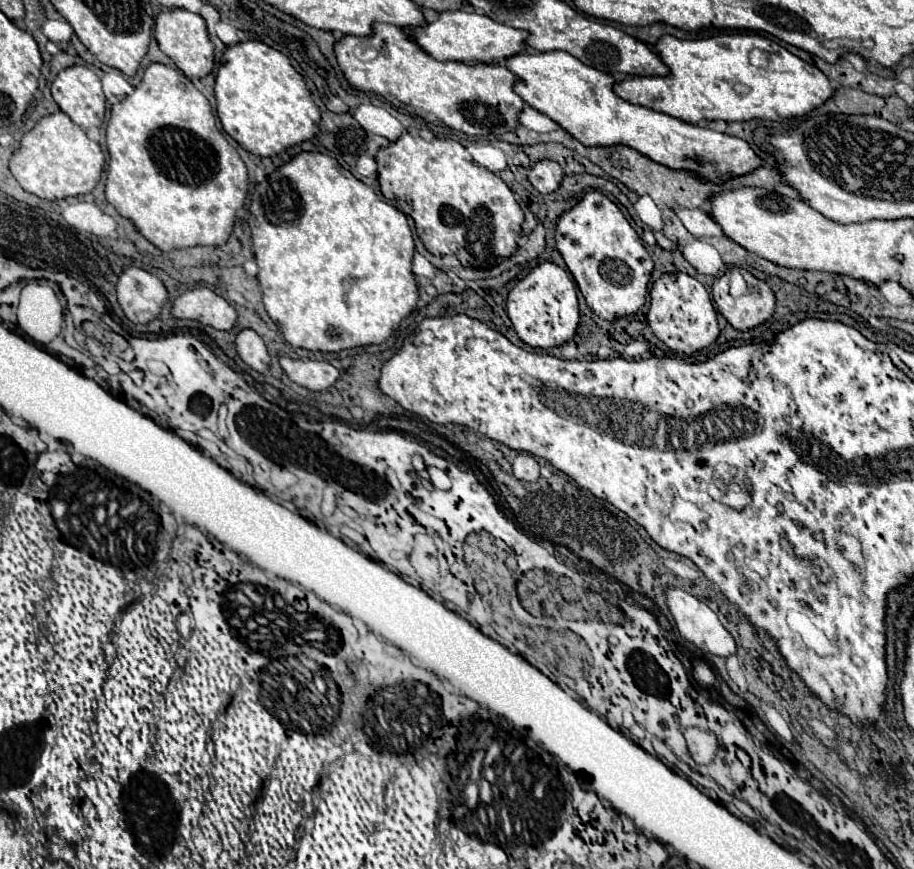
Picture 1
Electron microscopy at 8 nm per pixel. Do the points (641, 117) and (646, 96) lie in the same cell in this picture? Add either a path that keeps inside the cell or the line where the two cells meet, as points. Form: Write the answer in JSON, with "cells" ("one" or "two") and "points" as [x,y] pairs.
{"cells":"two","points":[[616,82],[614,91],[619,98],[631,102],[631,104],[651,108],[651,110],[663,112],[663,114],[683,120],[683,122],[697,125]]}

